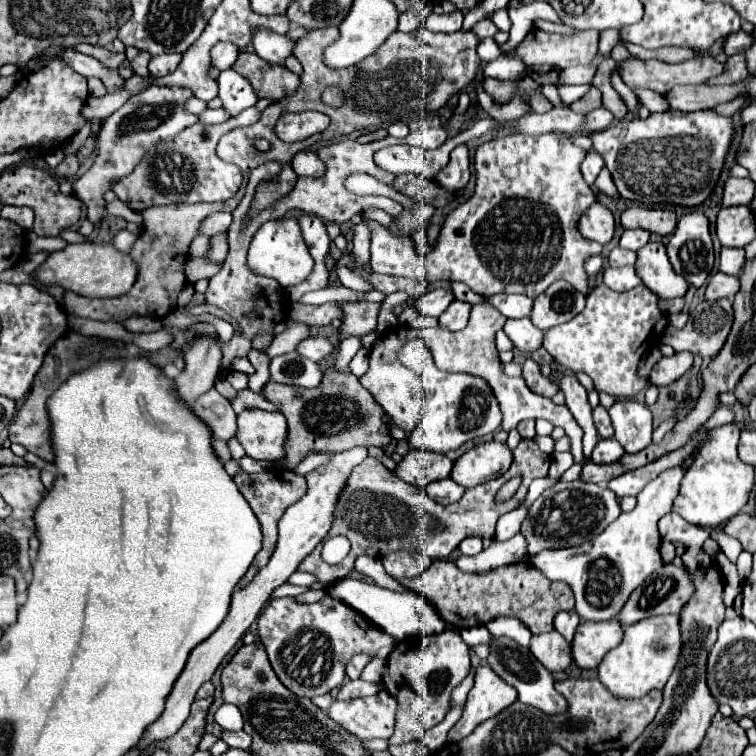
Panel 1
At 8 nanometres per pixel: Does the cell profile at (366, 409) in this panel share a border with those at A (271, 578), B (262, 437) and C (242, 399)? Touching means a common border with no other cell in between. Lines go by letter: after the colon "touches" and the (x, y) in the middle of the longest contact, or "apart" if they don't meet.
A: touches (349, 448)
B: touches (287, 432)
C: touches (270, 402)

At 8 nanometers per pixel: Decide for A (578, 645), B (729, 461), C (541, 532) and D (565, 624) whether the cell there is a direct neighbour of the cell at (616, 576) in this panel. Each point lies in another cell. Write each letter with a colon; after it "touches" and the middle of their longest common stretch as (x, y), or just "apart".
A: touches (599, 620)
B: touches (679, 488)
C: touches (581, 544)
D: touches (577, 614)

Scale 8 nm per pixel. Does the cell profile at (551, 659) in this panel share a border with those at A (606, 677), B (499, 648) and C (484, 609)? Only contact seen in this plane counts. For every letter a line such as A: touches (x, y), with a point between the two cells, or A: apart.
A: apart
B: touches (539, 660)
C: touches (543, 632)

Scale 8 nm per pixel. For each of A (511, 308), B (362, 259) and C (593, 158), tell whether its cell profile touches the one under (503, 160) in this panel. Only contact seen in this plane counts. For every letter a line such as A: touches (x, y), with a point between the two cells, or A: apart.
A: touches (512, 293)
B: touches (369, 243)
C: touches (581, 172)

